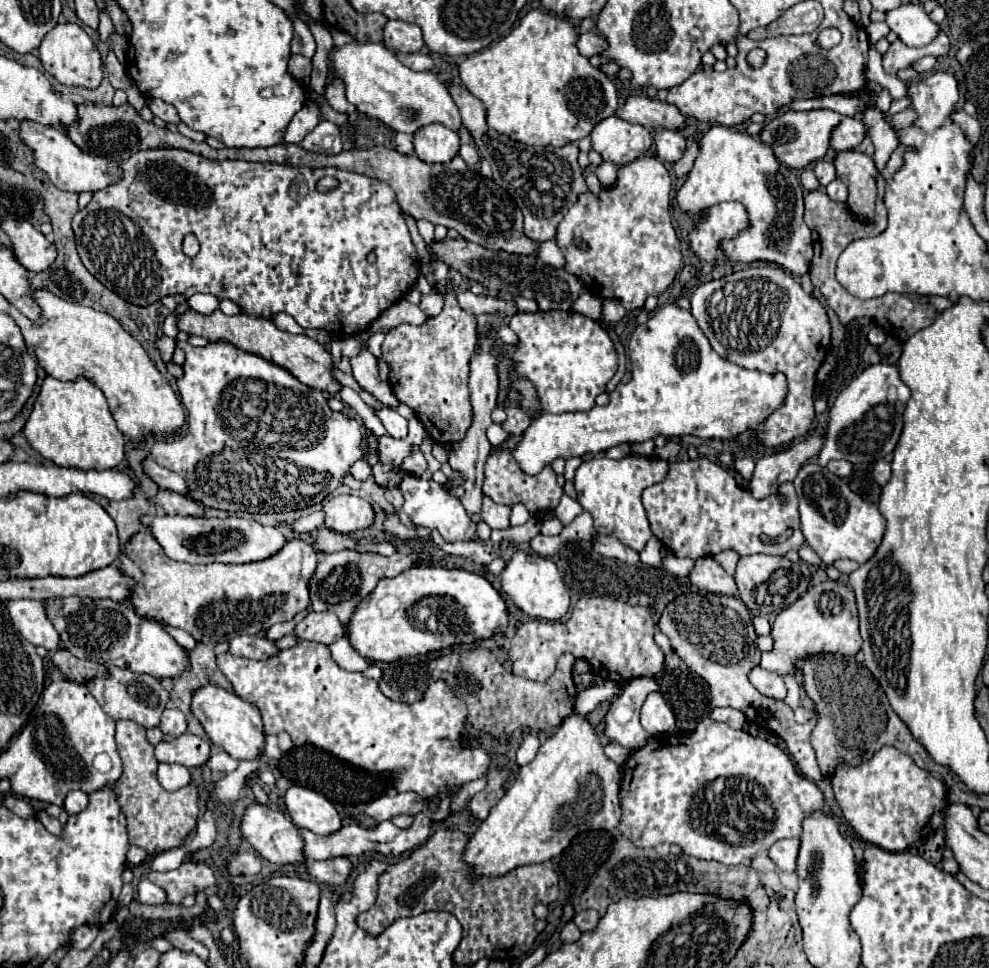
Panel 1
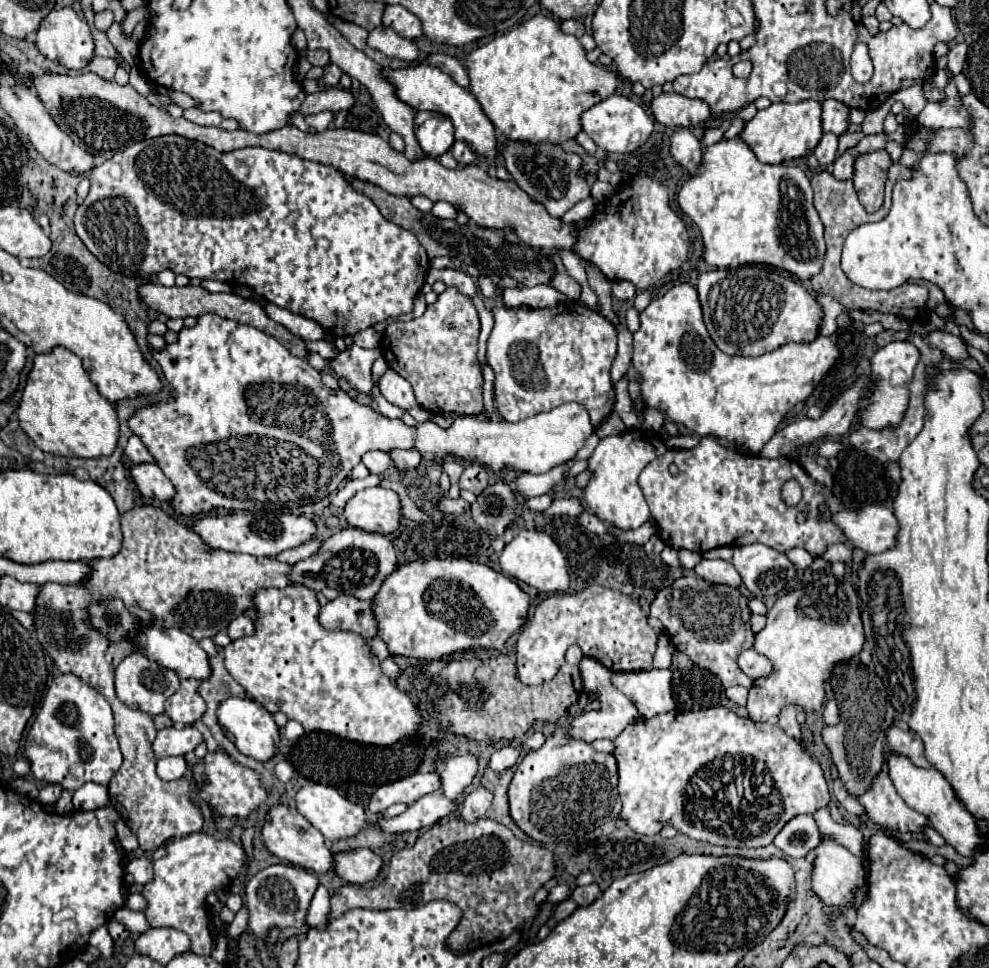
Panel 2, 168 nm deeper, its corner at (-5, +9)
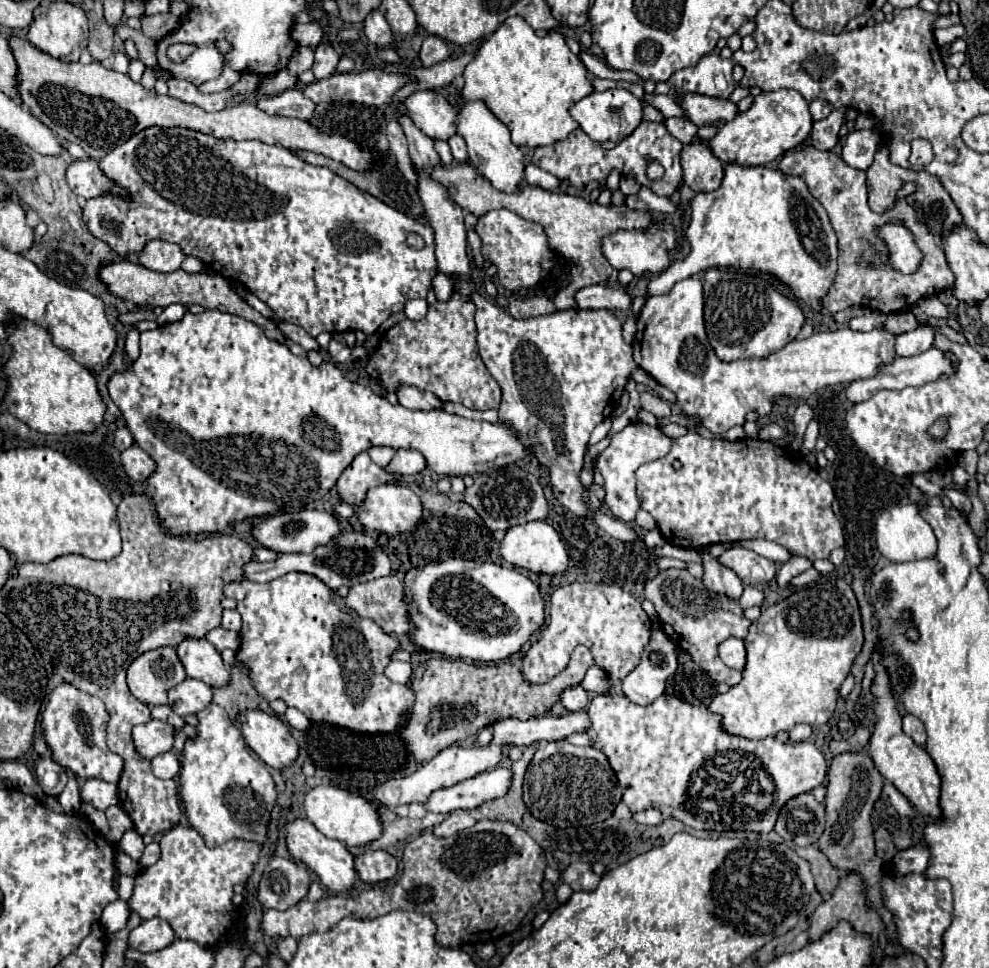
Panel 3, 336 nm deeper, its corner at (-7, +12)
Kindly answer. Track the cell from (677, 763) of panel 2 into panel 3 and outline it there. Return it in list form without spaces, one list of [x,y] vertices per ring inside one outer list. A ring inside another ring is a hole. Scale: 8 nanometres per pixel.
[[[623,694],[595,696],[587,712],[591,718],[587,734],[591,736],[593,746],[609,758],[619,788],[623,790],[623,802],[633,814],[657,808],[665,816],[673,816],[695,830],[719,834],[729,830],[769,834],[777,822],[779,810],[783,810],[791,798],[813,792],[827,776],[825,756],[813,742],[779,742],[775,736],[747,740],[743,736],[727,734],[719,722],[719,714],[711,714],[707,706],[691,706],[669,694],[663,694],[649,706],[637,706]],[[745,770],[753,770],[753,782],[743,790],[735,780],[739,774],[745,774]]]

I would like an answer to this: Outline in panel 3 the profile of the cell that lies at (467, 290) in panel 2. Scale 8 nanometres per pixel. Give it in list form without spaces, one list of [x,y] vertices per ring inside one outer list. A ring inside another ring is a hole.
[[[451,274],[449,278],[455,290],[463,296],[469,296],[477,306],[475,322],[477,322],[479,354],[487,370],[503,390],[499,420],[511,426],[525,444],[541,444],[541,452],[535,452],[535,456],[539,458],[539,462],[545,462],[549,466],[553,496],[573,514],[585,516],[589,504],[601,506],[603,502],[601,486],[591,484],[589,490],[585,492],[585,488],[579,482],[587,440],[593,428],[613,414],[631,370],[637,368],[631,356],[631,346],[623,342],[621,322],[615,318],[611,310],[581,310],[581,308],[569,308],[545,316],[517,320],[505,310],[501,310],[493,300],[483,298],[473,278],[465,278],[459,274]]]

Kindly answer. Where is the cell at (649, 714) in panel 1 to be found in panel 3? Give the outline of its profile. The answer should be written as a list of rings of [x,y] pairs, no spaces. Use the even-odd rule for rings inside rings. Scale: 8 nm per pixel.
[[[653,624],[651,642],[641,656],[641,664],[623,678],[623,694],[639,704],[649,706],[665,692],[667,678],[677,670],[675,644],[667,638],[661,624]]]

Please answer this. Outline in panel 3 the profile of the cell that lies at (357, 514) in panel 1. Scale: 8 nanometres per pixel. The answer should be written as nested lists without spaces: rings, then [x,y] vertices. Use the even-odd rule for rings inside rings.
[[[383,484],[383,486],[367,490],[365,500],[357,508],[357,518],[359,518],[359,522],[367,530],[389,534],[389,536],[401,534],[401,532],[411,530],[417,524],[417,520],[421,518],[421,500],[407,486],[401,486],[401,484]]]

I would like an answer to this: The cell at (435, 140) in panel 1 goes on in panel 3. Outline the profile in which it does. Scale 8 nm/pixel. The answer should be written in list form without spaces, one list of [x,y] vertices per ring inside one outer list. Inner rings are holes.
[[[419,90],[405,100],[415,126],[433,140],[449,140],[455,134],[457,112],[447,98],[433,90]]]

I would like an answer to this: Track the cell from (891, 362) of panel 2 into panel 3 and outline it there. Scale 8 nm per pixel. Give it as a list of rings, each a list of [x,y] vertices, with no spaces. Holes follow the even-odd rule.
[[[919,326],[911,332],[905,332],[905,334],[897,336],[897,340],[895,340],[895,354],[897,356],[923,354],[931,348],[933,336],[935,336],[935,328],[931,328],[931,326]]]

